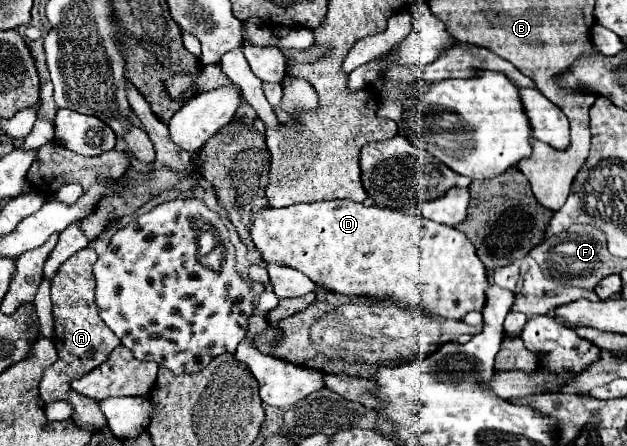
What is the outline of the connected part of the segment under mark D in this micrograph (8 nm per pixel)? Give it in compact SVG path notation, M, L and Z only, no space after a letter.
M348 199L292 205L284 209L264 209L256 215L252 225L252 241L266 263L278 261L298 269L314 283L324 285L330 291L342 295L392 297L400 305L440 315L444 319L464 319L468 311L482 311L484 291L490 285L474 245L458 229L392 209L366 207Z

